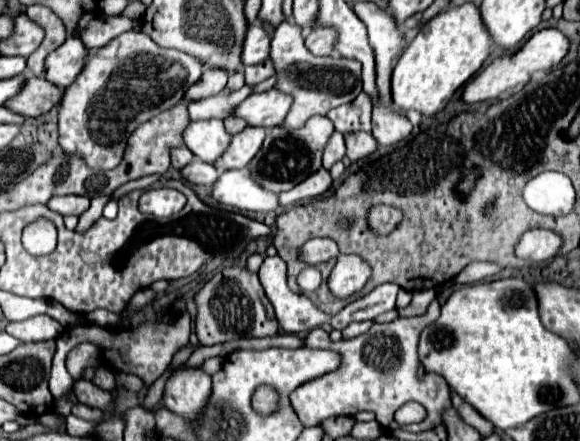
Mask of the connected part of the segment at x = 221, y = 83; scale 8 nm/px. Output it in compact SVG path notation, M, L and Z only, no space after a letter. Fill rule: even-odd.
M204 69L202 77L186 91L184 99L186 101L196 101L196 99L216 95L226 87L226 81L228 81L226 69Z

